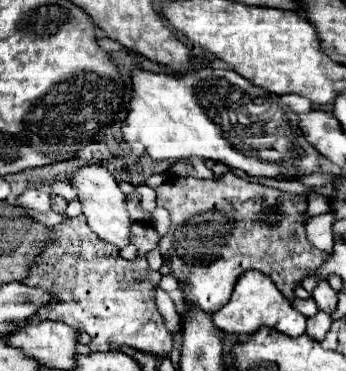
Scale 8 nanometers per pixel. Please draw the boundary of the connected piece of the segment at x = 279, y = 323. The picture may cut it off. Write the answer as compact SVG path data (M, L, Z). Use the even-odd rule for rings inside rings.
M248 270L238 278L230 302L222 310L214 312L214 324L220 330L236 336L252 336L262 326L276 328L288 336L302 336L306 332L306 318L298 310L294 310L290 300L286 300L282 292L278 292L276 284L258 270Z

